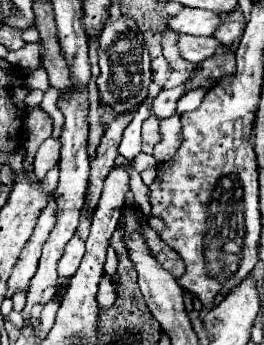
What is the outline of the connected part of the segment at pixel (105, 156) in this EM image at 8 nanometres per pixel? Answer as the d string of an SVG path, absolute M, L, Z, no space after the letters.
M128 112L128 114L120 114L120 118L114 118L104 136L102 136L102 142L96 150L96 158L92 160L90 164L90 186L88 186L88 192L86 192L86 208L88 214L92 216L96 206L98 206L98 200L100 200L100 194L102 194L102 186L104 186L104 178L108 176L108 172L112 170L114 166L114 160L118 156L118 144L120 144L120 138L122 138L122 132L124 128L128 126L128 122L134 118L134 112Z

